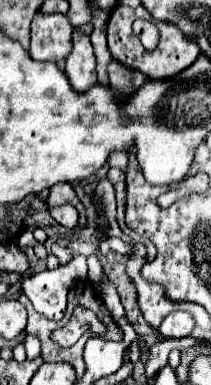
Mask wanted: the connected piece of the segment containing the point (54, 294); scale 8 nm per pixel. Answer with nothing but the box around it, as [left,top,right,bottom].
[20,256,86,320]

